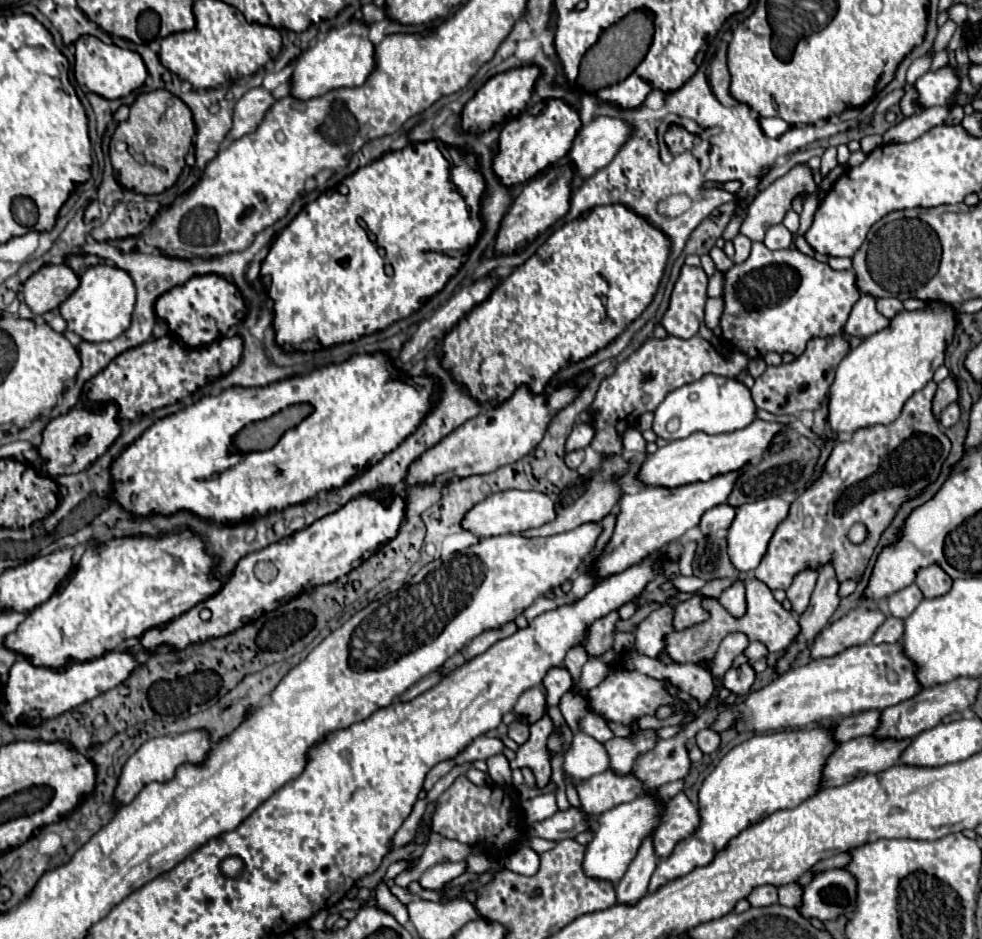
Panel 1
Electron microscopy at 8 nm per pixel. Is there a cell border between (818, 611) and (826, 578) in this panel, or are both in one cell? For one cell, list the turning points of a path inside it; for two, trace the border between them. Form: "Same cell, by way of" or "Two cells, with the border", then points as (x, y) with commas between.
Same cell, by way of (819, 594)

